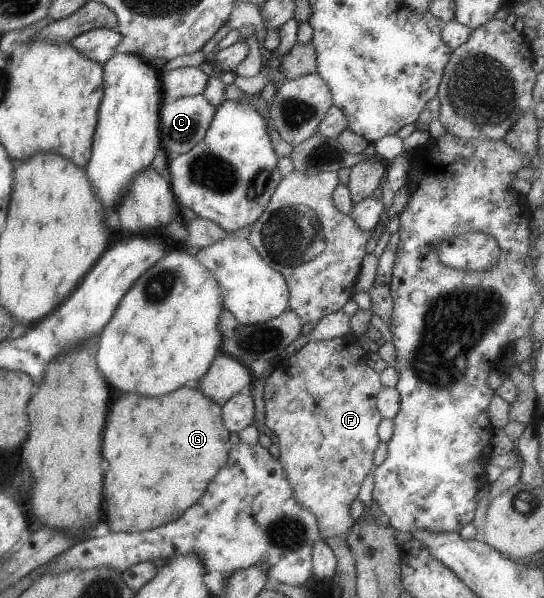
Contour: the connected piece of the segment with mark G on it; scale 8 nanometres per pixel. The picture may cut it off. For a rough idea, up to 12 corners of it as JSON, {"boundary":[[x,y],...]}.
{"boundary":[[182,386],[108,408],[108,530],[176,520],[224,466],[221,406]]}

